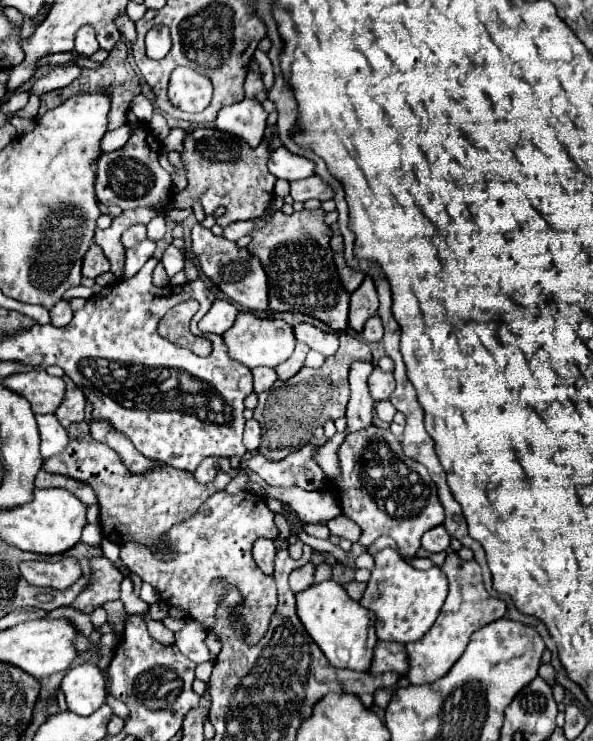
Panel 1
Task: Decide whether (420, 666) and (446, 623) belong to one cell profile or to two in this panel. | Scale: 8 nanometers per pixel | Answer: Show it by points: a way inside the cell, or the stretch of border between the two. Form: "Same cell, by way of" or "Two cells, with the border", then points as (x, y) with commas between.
Same cell, by way of (439, 649)

